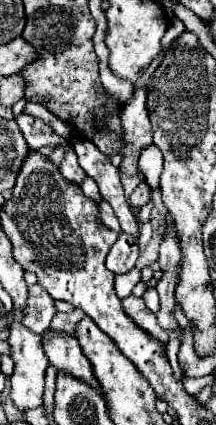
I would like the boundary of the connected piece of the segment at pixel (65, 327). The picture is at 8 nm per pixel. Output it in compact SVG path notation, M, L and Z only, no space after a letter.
M72 309L70 313L56 313L50 329L52 331L68 331L68 335L74 335L74 327L82 317L84 317L84 311L81 309Z

